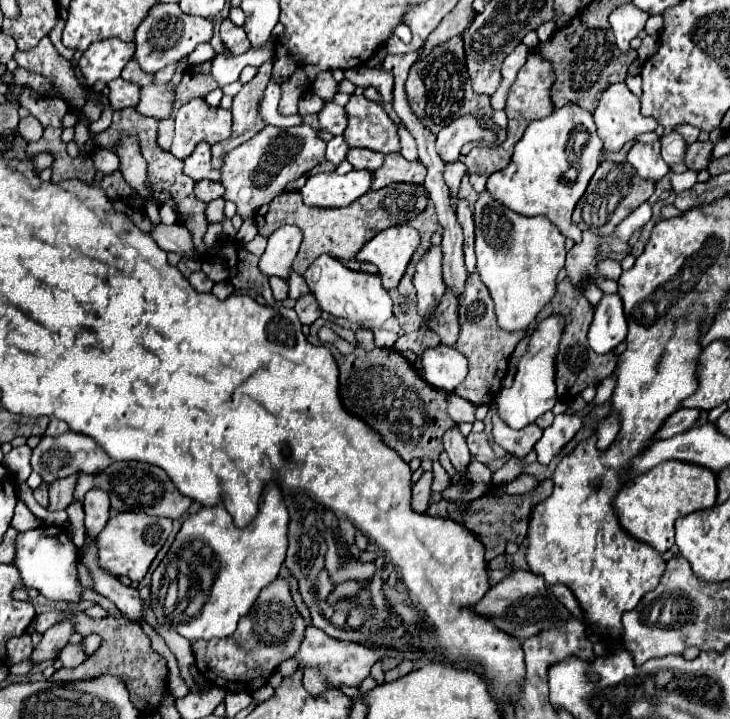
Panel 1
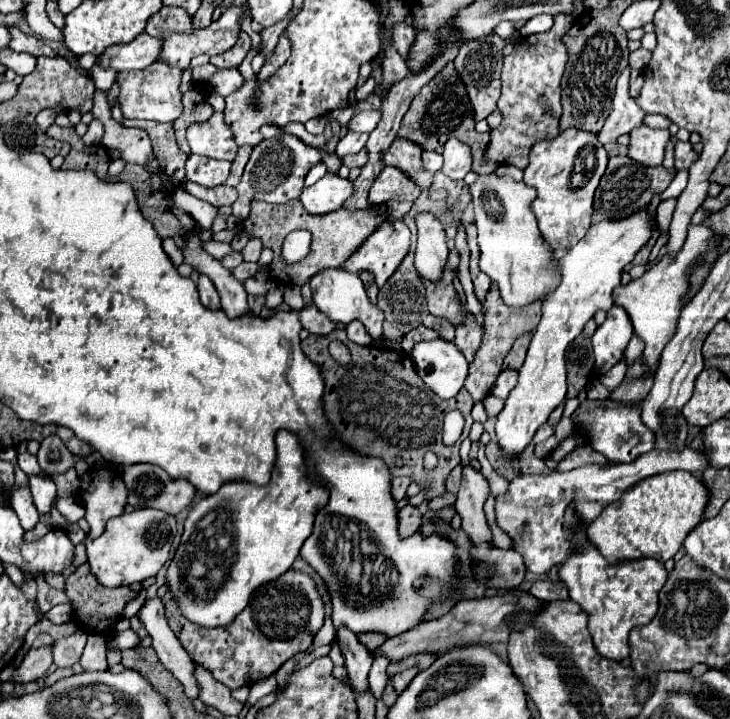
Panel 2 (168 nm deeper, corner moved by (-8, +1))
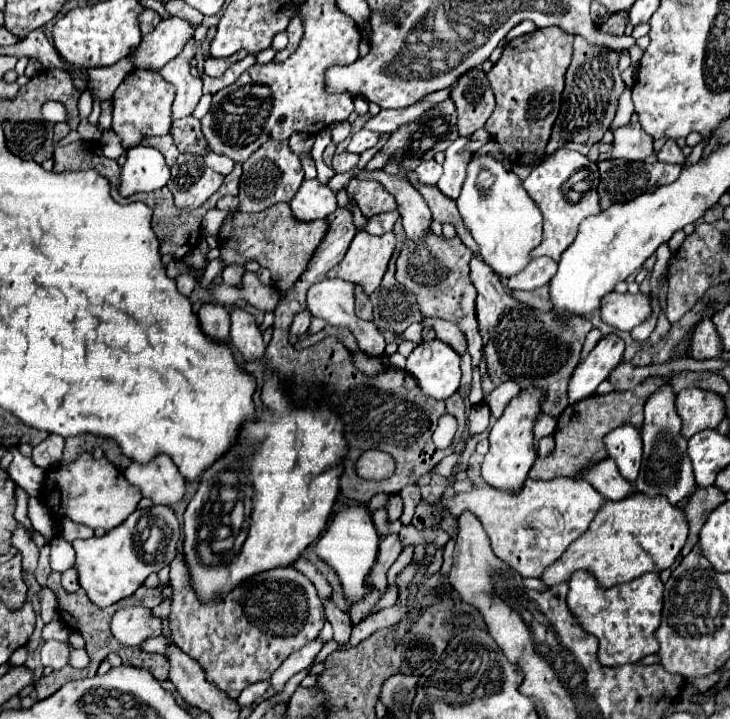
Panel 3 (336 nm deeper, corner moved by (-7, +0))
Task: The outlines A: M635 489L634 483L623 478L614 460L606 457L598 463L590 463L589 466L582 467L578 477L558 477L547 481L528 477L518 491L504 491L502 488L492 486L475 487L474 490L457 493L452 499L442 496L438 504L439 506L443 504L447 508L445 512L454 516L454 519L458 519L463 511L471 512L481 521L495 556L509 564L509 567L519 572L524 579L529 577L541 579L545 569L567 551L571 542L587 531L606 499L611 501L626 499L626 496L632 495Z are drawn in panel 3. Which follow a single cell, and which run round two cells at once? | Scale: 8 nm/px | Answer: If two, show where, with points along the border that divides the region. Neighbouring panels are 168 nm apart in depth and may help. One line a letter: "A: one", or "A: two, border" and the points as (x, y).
A: two, border (578, 477), (585, 479), (605, 499)

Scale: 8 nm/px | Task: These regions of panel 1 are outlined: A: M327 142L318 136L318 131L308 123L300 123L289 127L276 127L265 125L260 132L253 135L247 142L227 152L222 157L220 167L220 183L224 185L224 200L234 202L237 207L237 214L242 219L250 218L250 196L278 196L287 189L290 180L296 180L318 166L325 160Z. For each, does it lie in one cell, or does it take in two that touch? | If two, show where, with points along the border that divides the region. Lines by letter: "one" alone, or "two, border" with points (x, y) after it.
A: one

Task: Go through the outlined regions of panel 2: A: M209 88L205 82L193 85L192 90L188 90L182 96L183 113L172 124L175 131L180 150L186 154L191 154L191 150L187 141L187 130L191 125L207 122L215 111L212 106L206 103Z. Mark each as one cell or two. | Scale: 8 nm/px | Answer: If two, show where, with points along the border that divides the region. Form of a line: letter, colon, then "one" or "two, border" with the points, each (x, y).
A: one

